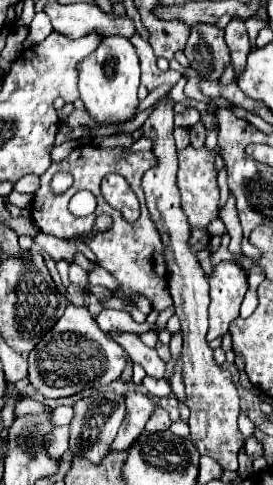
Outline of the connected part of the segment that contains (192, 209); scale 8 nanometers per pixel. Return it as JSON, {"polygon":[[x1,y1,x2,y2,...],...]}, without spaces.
{"polygon":[[187,147,187,149,179,151,177,185,181,191,183,211,191,223,191,227,195,227,195,225,207,227,207,223,219,215,219,209,217,209,219,187,217,187,217,175,215,175,215,153,209,153,205,147,201,147,201,149]]}

